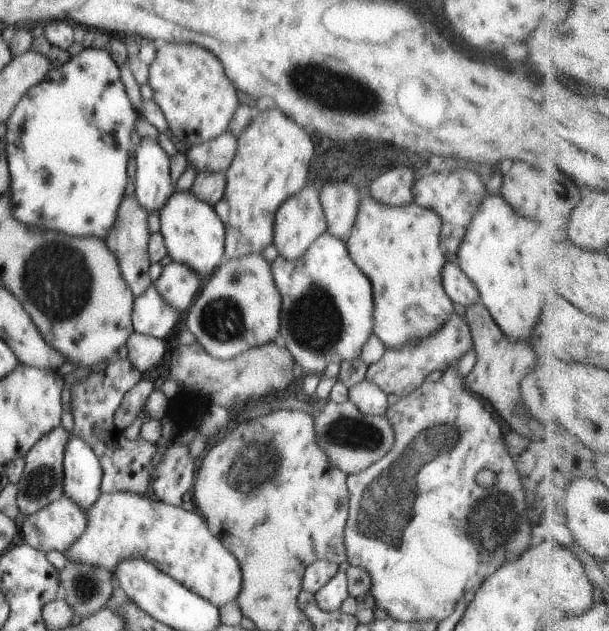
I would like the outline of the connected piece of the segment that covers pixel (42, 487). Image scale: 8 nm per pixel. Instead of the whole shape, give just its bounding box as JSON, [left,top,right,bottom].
[17,427,72,515]

